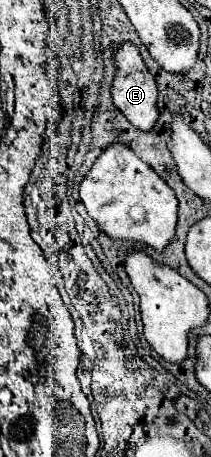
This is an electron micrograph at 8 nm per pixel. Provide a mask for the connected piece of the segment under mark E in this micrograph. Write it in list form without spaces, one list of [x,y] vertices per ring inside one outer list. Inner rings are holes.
[[[121,43],[113,49],[111,53],[113,65],[115,65],[115,77],[111,83],[111,97],[115,107],[129,119],[129,123],[141,131],[149,131],[149,127],[153,127],[153,123],[159,117],[157,111],[157,85],[153,75],[147,71],[139,49],[133,43]]]

